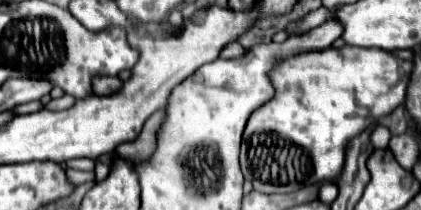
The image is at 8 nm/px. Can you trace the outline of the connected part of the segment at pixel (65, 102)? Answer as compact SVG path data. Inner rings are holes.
M64 95L64 97L60 97L60 99L52 99L48 105L44 105L46 109L70 109L72 105L76 103L76 99L72 97L72 95Z

